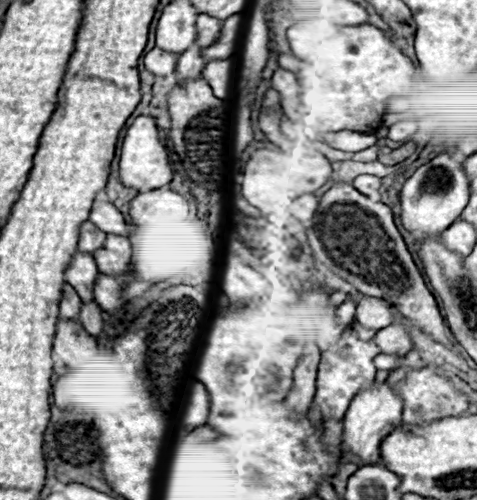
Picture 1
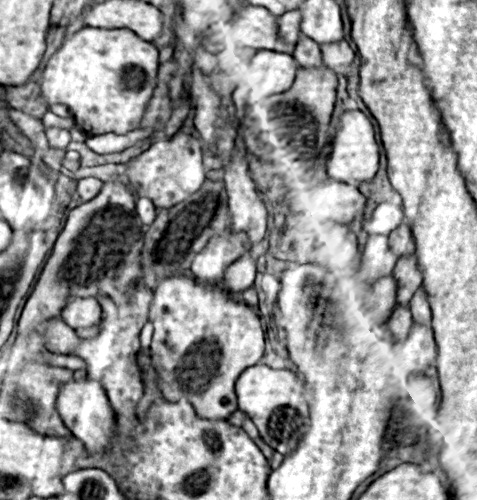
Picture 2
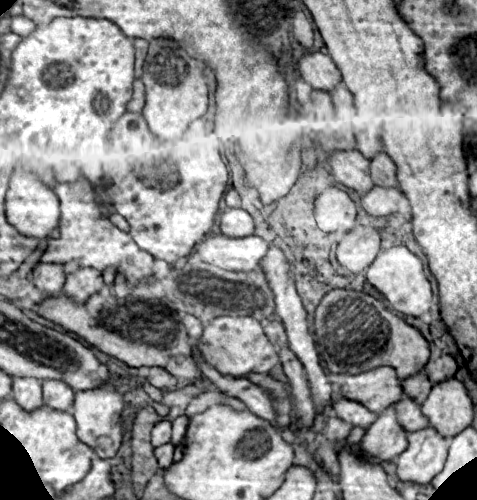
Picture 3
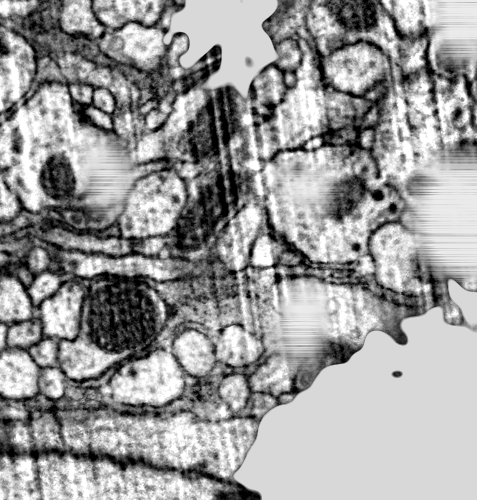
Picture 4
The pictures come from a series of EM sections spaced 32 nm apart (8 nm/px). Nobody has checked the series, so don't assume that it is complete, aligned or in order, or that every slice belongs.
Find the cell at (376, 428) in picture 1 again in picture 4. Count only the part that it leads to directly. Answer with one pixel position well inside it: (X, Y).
(354, 68)

